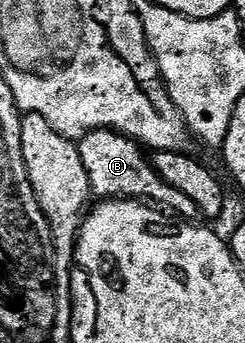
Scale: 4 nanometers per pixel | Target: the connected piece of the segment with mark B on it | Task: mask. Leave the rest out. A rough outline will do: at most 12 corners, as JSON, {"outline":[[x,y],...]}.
{"outline":[[130,137],[77,141],[95,197],[140,200],[190,222],[196,202],[165,184]]}

